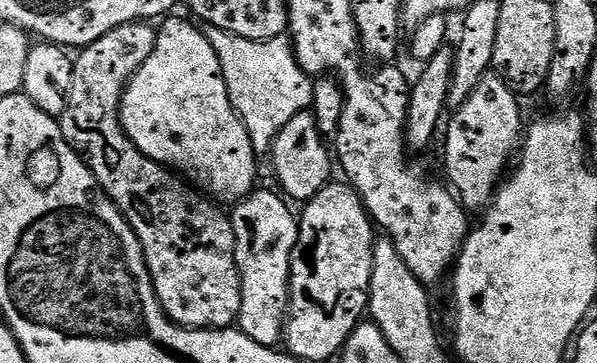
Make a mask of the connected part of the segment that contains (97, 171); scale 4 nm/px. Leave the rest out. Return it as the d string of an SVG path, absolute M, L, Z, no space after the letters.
M144 20L122 24L106 32L106 36L94 40L94 44L83 47L75 55L72 64L74 80L70 84L68 106L58 120L60 131L77 154L87 162L92 175L106 191L108 199L123 212L130 228L134 228L144 249L160 306L168 318L179 326L193 330L228 328L239 319L242 308L242 288L236 263L236 237L231 217L227 213L223 214L219 210L221 207L211 197L193 188L181 175L147 158L133 144L124 125L120 123L120 101L124 99L124 89L128 87L128 81L138 72L138 68L142 68L142 64L150 60L150 52L154 52L156 43L156 32L157 27Z

